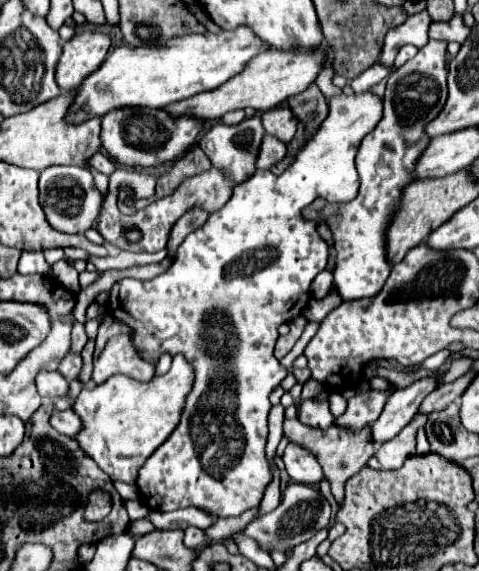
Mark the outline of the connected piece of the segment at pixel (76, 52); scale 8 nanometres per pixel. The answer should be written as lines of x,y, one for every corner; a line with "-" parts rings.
83,31
63,43
63,53
55,71
55,79
63,95
75,89
81,79
99,67
99,63
107,57
109,47
111,39
103,31

